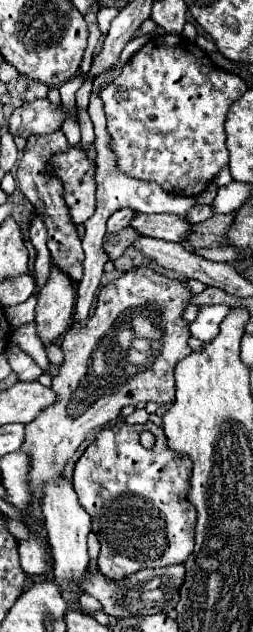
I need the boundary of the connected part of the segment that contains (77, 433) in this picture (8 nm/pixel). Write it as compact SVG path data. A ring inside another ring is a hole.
M135 267L123 277L111 281L101 287L99 303L95 315L91 315L85 325L73 321L71 327L61 335L59 347L65 355L65 361L59 365L59 373L53 377L53 391L57 393L57 403L45 407L35 421L25 425L25 441L21 445L21 453L29 457L29 517L37 517L45 521L41 515L41 501L47 481L61 479L69 457L77 451L77 447L85 441L85 437L93 429L105 427L113 421L125 405L137 405L139 401L155 401L155 403L171 403L175 399L175 379L173 369L181 357L191 353L187 345L189 325L181 319L183 309L187 307L187 299L191 297L189 289L183 281L175 281L159 275L149 267Z

